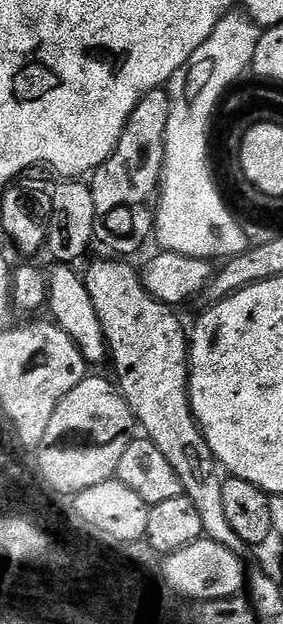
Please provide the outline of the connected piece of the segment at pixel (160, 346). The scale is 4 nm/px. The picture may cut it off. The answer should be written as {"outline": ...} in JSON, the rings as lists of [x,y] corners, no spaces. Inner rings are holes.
{"outline":[[[111,259],[115,261],[95,261],[88,267],[87,273],[85,272],[85,280],[87,282],[87,290],[93,299],[93,307],[97,307],[97,319],[101,319],[101,327],[105,331],[105,339],[107,340],[107,348],[109,350],[110,360],[115,360],[115,377],[117,388],[122,393],[124,399],[129,403],[129,407],[133,411],[136,422],[144,429],[146,440],[157,443],[157,448],[161,450],[161,455],[165,455],[165,459],[169,459],[169,463],[173,466],[173,471],[177,471],[177,475],[181,478],[183,484],[183,496],[193,499],[193,507],[197,507],[198,513],[201,515],[201,527],[204,534],[210,540],[221,543],[225,547],[229,547],[234,553],[242,554],[245,546],[241,535],[237,535],[237,531],[233,531],[233,526],[230,525],[229,519],[225,519],[225,487],[223,486],[225,480],[225,470],[219,464],[219,460],[213,455],[213,451],[209,447],[209,443],[205,439],[205,435],[201,431],[201,427],[197,423],[197,419],[191,410],[191,396],[187,388],[189,387],[189,375],[191,374],[191,362],[189,360],[189,333],[183,325],[179,322],[179,317],[174,308],[170,305],[163,305],[160,301],[153,296],[150,291],[143,285],[143,279],[138,268],[134,269],[131,265],[126,265],[126,260]]]}

